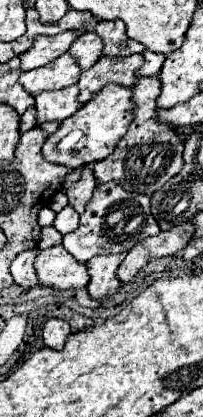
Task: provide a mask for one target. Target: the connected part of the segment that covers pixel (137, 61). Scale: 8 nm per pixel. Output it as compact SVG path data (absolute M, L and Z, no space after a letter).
M141 54L131 56L119 56L119 58L105 58L97 60L93 68L83 70L81 78L77 82L79 86L79 102L85 104L93 98L97 90L101 90L107 84L121 84L121 86L133 86L135 84L135 70L143 64Z

